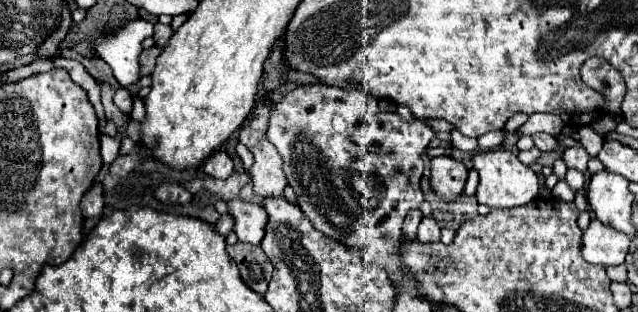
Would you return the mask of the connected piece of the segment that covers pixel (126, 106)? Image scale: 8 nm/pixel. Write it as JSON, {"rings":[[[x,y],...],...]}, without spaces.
{"rings":[[[118,88],[116,94],[114,94],[114,104],[122,110],[122,112],[132,112],[132,96],[124,90],[124,88]]]}

